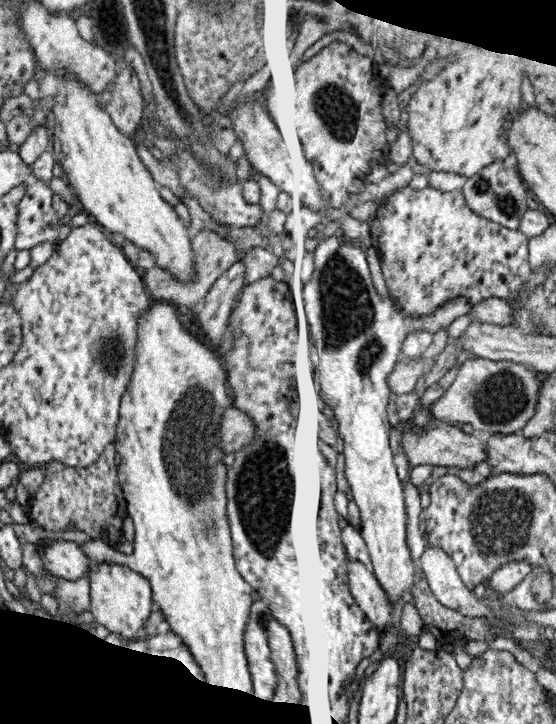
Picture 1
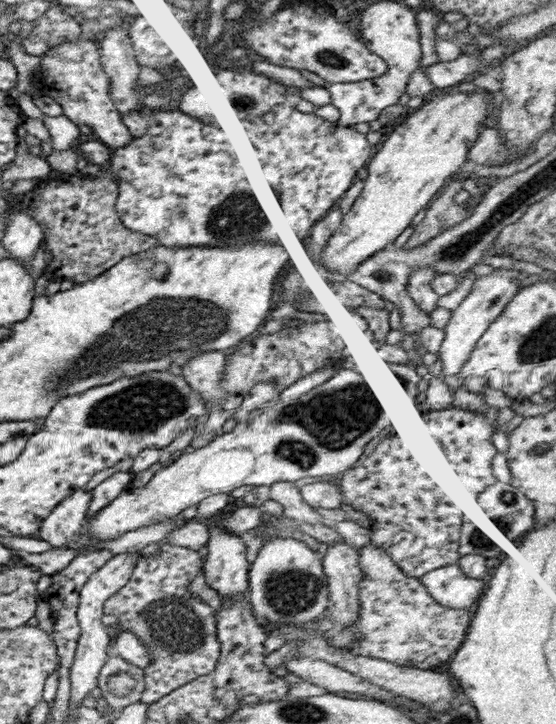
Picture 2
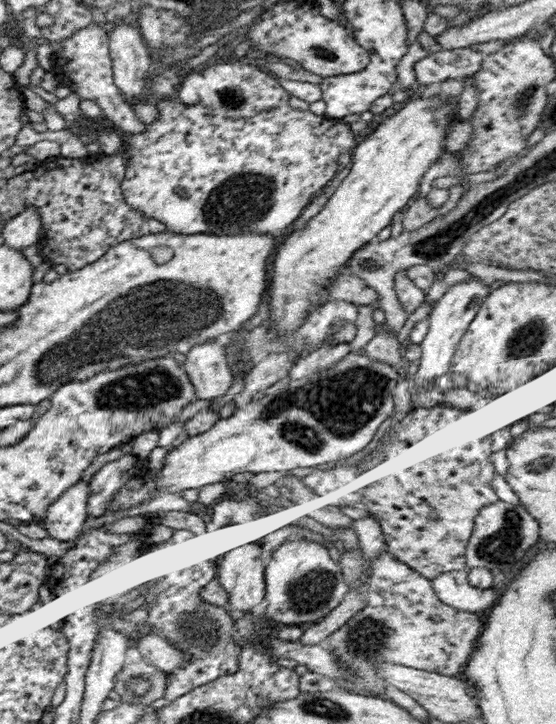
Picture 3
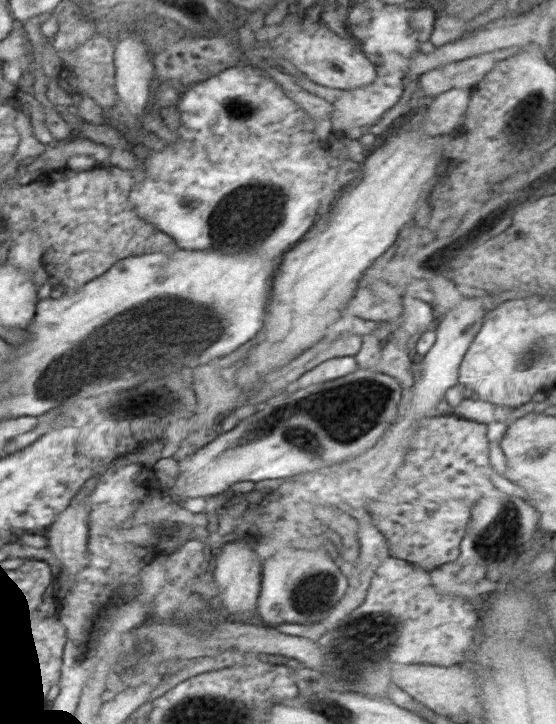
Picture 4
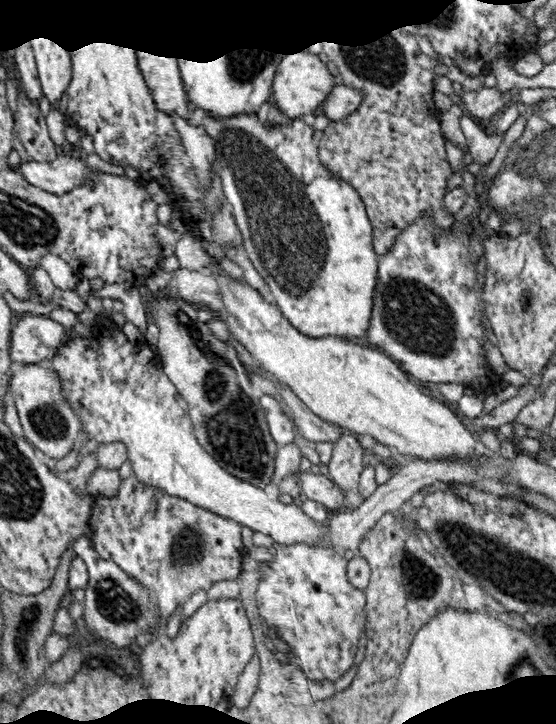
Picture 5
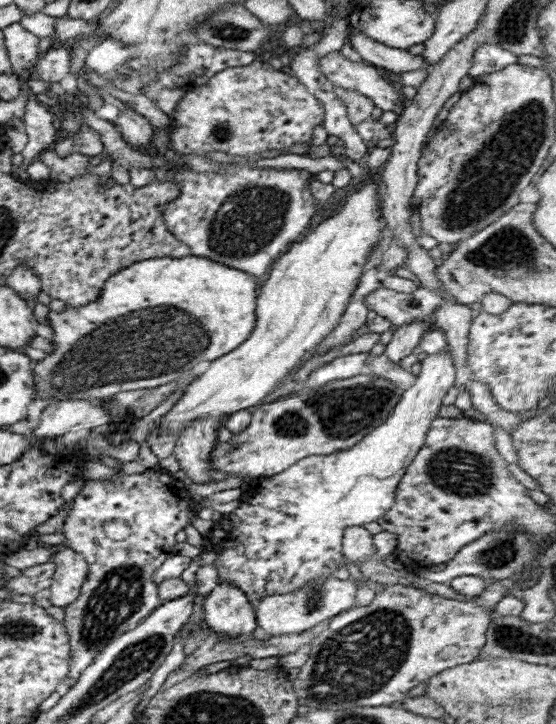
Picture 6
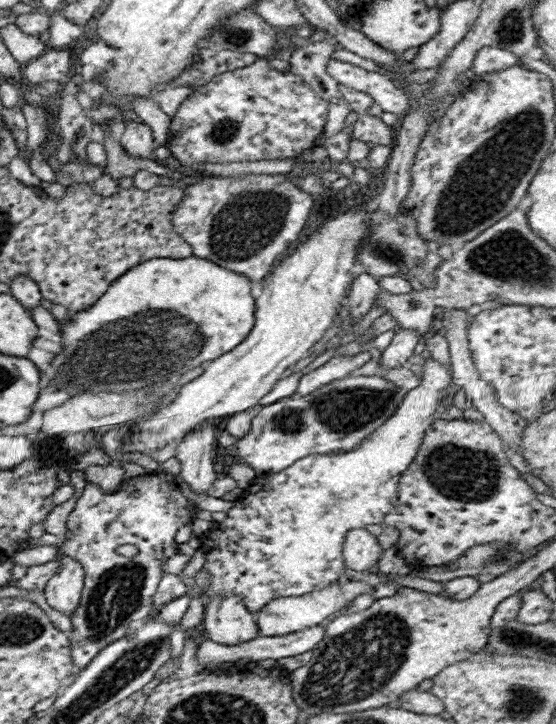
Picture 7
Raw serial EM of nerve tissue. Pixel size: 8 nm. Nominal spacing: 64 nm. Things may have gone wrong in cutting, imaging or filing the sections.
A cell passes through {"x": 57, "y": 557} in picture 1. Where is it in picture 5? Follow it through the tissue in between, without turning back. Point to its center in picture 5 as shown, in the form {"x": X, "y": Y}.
{"x": 342, "y": 99}

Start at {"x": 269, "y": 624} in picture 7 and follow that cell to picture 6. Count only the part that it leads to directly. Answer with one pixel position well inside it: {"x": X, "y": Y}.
{"x": 278, "y": 614}

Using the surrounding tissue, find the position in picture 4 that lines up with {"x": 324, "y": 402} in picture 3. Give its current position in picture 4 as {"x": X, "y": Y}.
{"x": 328, "y": 410}

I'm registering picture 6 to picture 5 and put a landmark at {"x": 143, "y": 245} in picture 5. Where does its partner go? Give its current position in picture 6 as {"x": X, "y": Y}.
{"x": 148, "y": 485}

